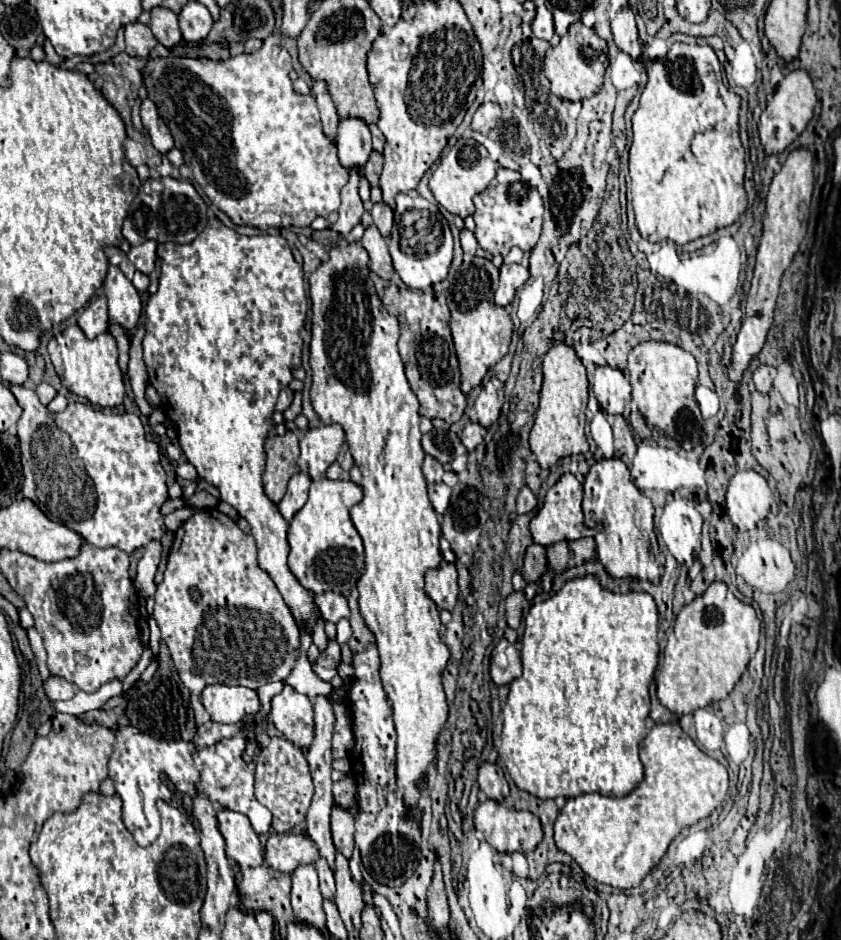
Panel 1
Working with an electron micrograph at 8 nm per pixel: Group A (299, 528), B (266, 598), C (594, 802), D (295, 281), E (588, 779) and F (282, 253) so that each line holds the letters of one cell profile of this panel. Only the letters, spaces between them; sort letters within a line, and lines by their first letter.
A
B
C
D F
E

